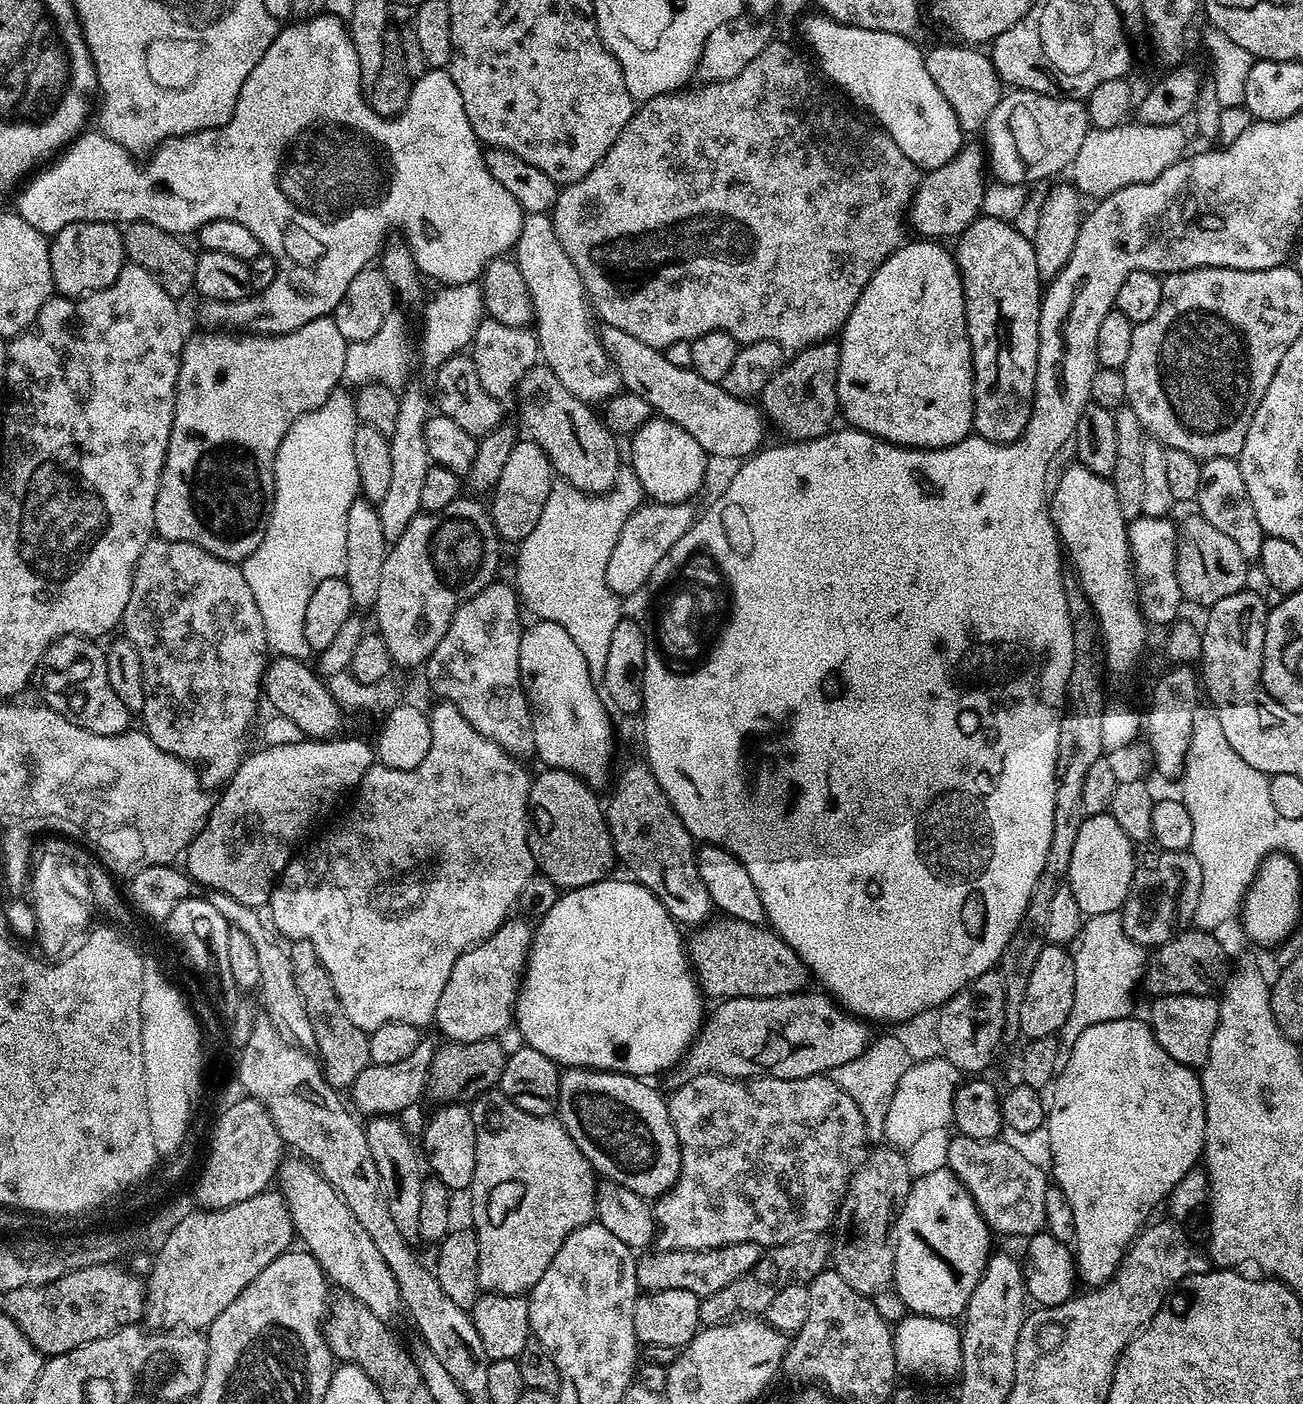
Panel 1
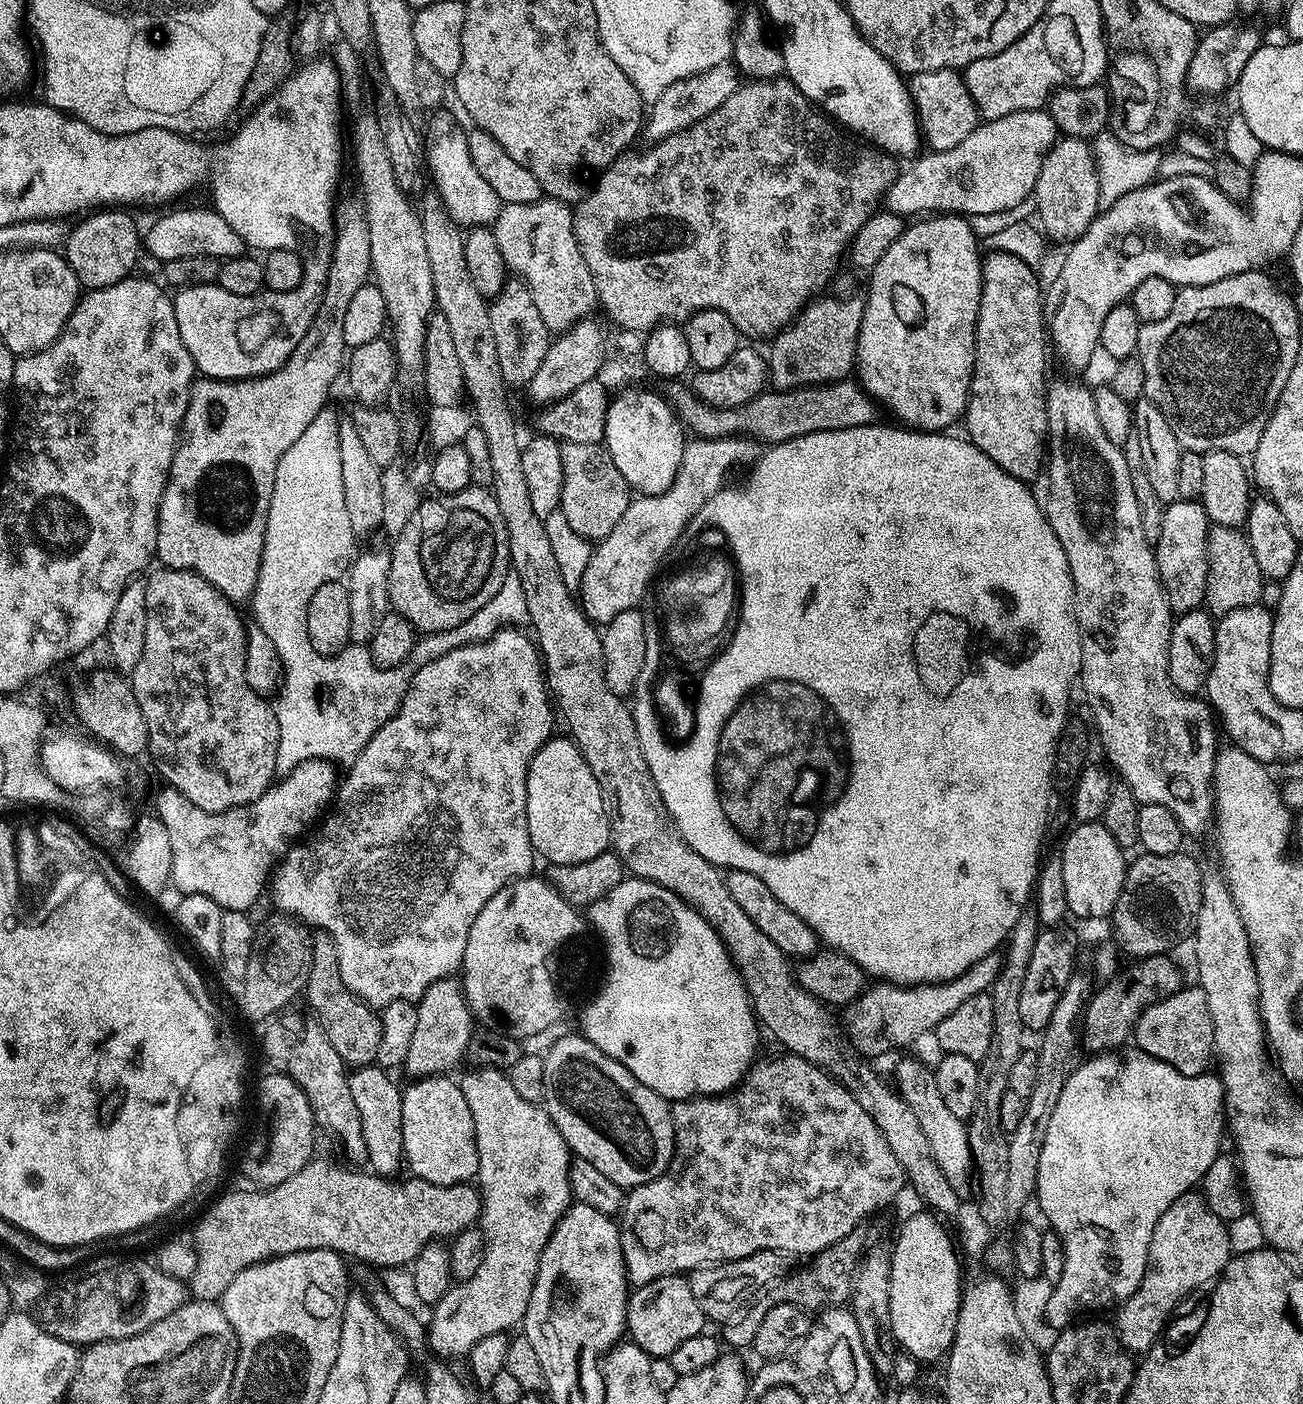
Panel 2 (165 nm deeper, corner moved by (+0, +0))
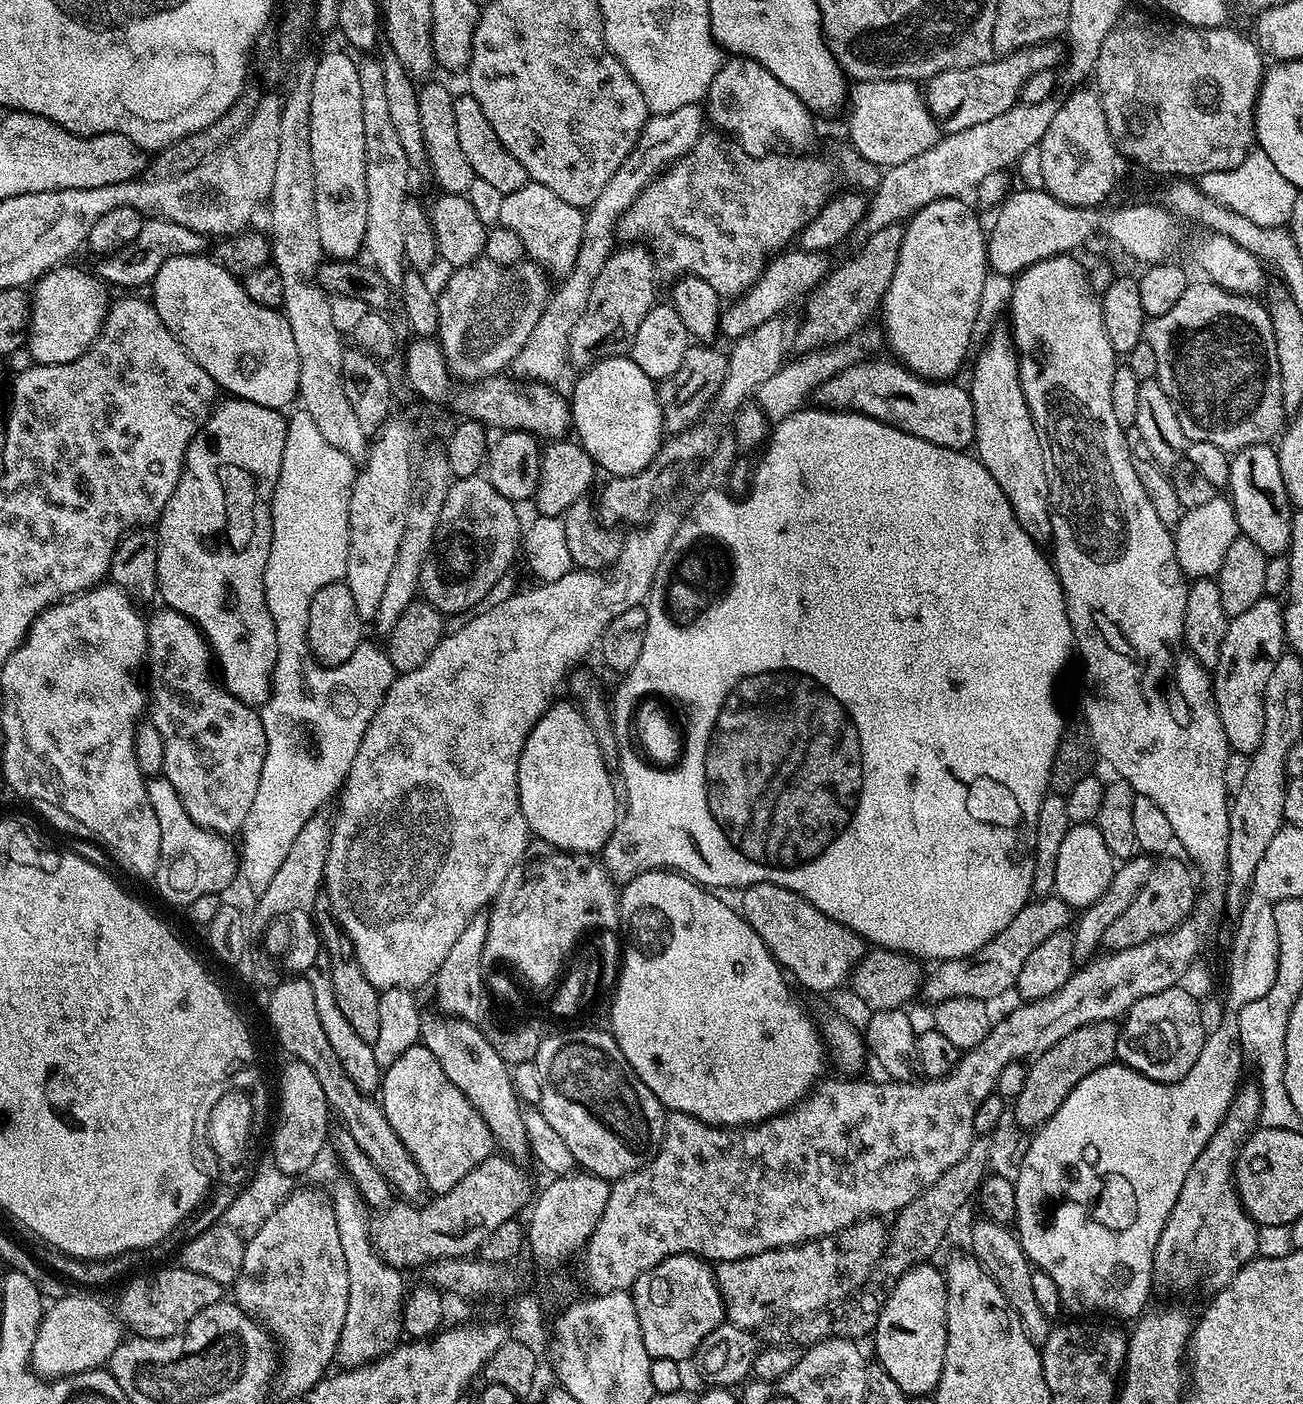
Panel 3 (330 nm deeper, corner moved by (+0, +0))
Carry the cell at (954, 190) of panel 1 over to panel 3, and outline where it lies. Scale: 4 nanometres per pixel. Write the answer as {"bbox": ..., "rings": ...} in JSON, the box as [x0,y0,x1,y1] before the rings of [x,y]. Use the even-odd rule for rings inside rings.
{"bbox":[720,250,829,342],"rings":[[[784,250],[773,255],[764,265],[764,272],[741,296],[735,297],[732,304],[720,313],[720,332],[729,336],[729,341],[735,342],[740,337],[753,332],[762,322],[770,322],[770,318],[787,313],[788,307],[795,300],[803,301],[809,295],[812,287],[825,279],[829,273],[829,253],[827,251],[805,252],[801,250]]]}

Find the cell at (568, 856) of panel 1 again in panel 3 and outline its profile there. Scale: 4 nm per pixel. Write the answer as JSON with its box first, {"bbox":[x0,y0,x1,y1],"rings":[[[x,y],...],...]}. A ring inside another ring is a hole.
{"bbox":[518,699,618,854],"rings":[[[557,699],[542,714],[542,718],[538,718],[538,722],[530,730],[530,734],[524,740],[524,749],[520,755],[518,762],[518,794],[520,795],[520,805],[522,806],[522,814],[526,818],[531,835],[537,841],[552,844],[556,848],[561,848],[563,852],[586,852],[596,854],[603,849],[604,843],[610,838],[610,834],[616,828],[618,819],[618,811],[616,812],[616,792],[618,796],[618,788],[612,785],[612,776],[608,773],[609,765],[606,763],[602,750],[598,746],[598,740],[594,734],[594,730],[588,725],[588,720],[584,717],[583,711],[575,703],[572,704],[568,700]]]}

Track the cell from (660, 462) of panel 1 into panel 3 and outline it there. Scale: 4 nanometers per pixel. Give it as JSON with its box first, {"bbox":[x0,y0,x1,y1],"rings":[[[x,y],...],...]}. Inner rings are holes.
{"bbox":[570,355,666,476],"rings":[[[627,355],[605,356],[585,368],[588,369],[577,378],[576,385],[572,388],[572,396],[570,395],[575,439],[608,474],[637,476],[640,471],[650,466],[666,436],[657,385],[649,376],[642,374],[642,370],[638,370],[638,366]]]}

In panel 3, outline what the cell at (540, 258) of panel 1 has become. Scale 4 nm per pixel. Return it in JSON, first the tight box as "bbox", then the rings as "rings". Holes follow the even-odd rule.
{"bbox":[499,183,584,278],"rings":[[[529,183],[522,186],[522,190],[514,190],[502,202],[502,214],[499,223],[503,227],[514,230],[518,238],[522,238],[522,246],[529,261],[536,261],[541,268],[547,270],[553,277],[563,278],[568,275],[578,258],[578,246],[582,246],[584,237],[584,212],[570,206],[570,202],[562,202],[554,190],[546,190],[546,186]]]}

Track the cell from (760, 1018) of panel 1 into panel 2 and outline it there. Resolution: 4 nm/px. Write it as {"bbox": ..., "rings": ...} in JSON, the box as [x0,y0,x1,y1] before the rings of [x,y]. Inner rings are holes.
{"bbox":[842,951,1004,1057],"rings":[[[995,951],[986,954],[986,958],[974,962],[974,966],[958,974],[958,978],[945,980],[943,984],[905,986],[887,982],[873,983],[864,989],[864,993],[853,1004],[843,1009],[842,1024],[846,1029],[847,1039],[861,1057],[880,1056],[883,1052],[894,1051],[895,1048],[906,1047],[907,1049],[914,1044],[920,1034],[935,1032],[942,1018],[958,1010],[962,1002],[988,992],[1003,969],[1004,956],[999,951]]]}

